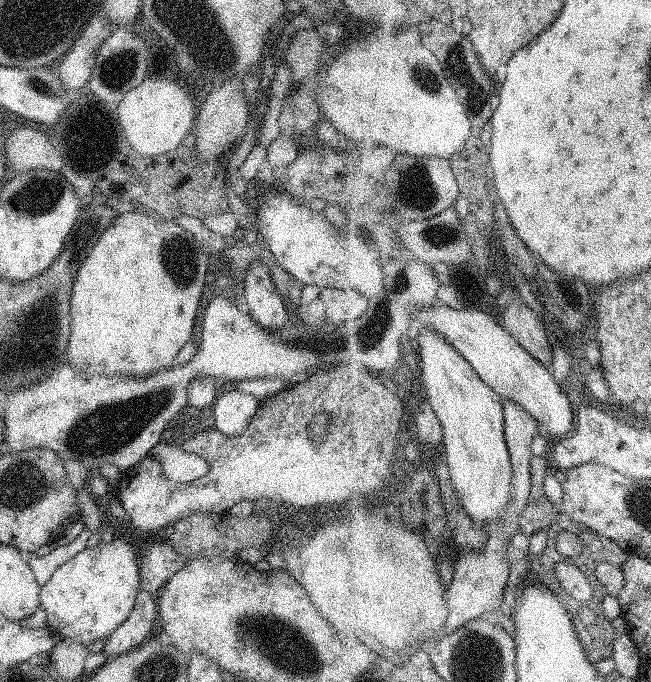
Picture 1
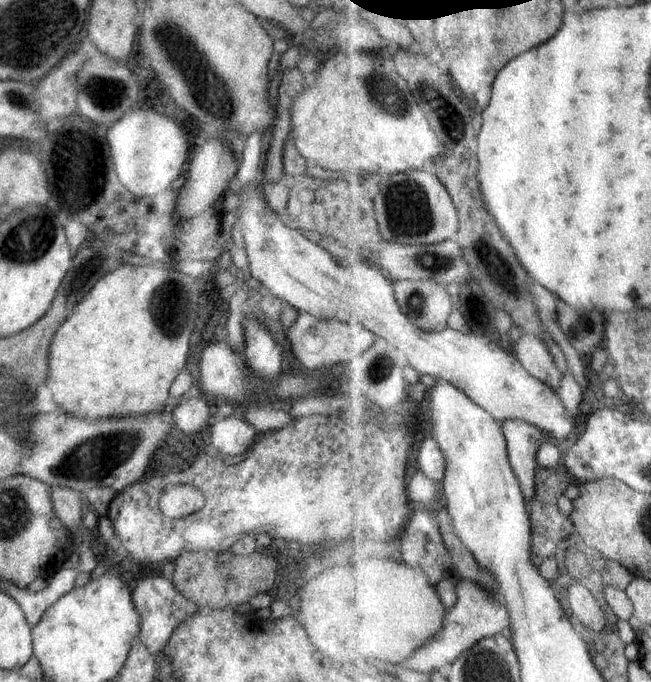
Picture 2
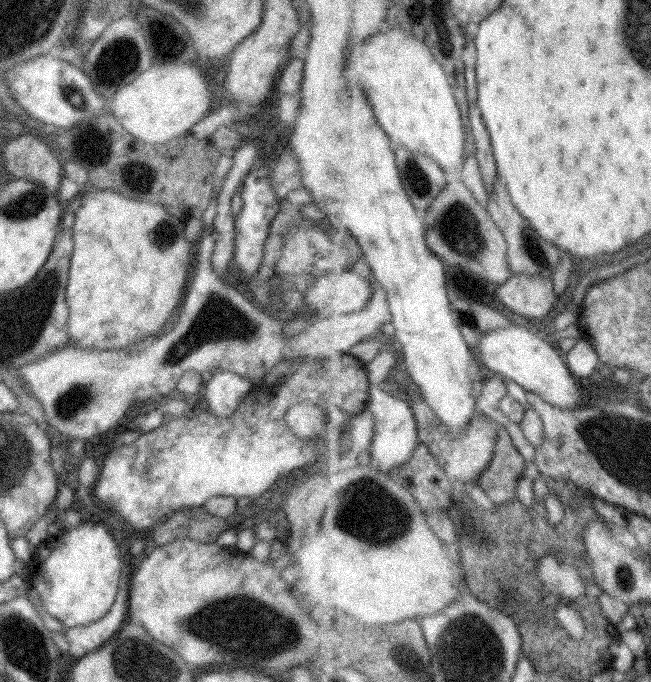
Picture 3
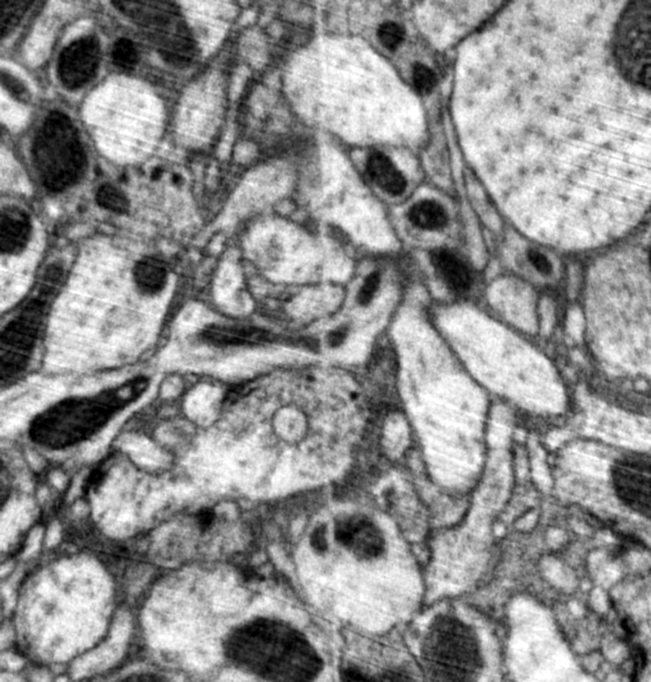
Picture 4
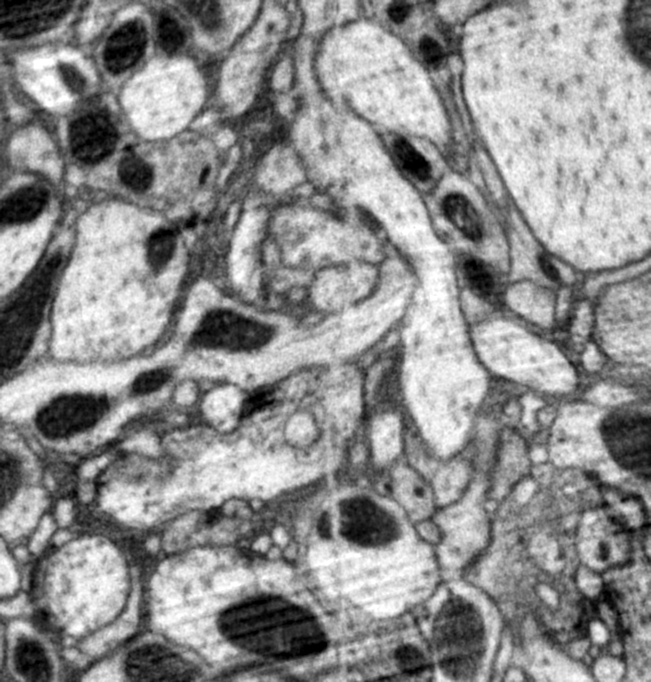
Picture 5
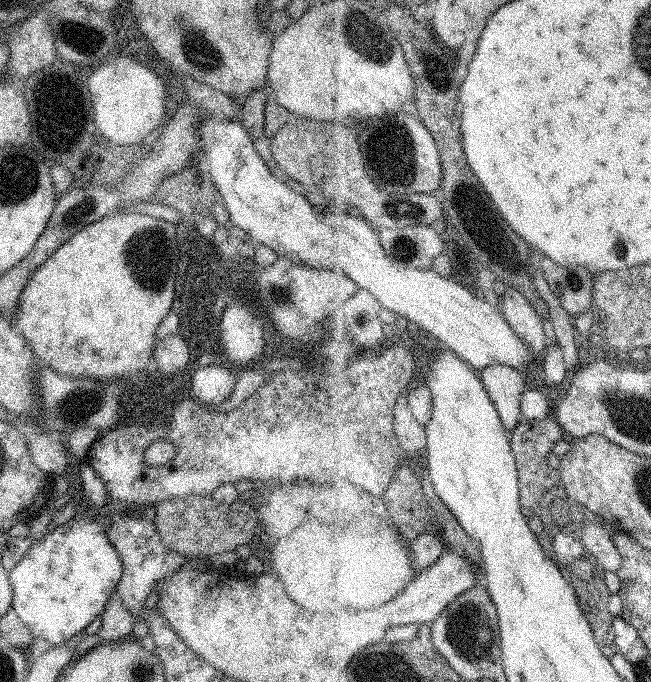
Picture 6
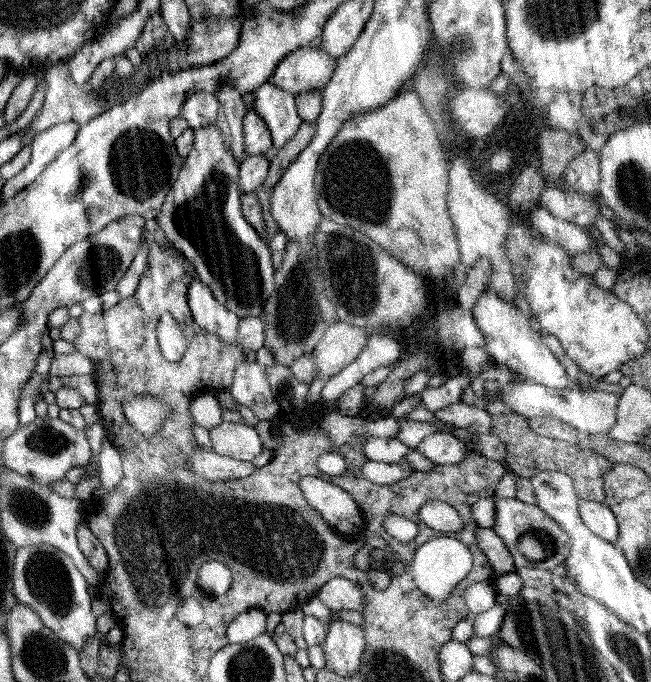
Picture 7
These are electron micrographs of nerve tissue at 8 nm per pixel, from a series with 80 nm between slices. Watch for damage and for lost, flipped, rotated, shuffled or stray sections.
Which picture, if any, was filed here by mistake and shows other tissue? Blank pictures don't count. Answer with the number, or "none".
7

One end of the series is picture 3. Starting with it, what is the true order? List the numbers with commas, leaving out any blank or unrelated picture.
3, 5, 4, 1, 2, 6

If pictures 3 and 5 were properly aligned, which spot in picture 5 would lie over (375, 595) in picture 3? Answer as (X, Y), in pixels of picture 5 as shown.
(380, 592)

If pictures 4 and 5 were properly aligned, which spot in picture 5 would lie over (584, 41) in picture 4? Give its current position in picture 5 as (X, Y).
(593, 19)

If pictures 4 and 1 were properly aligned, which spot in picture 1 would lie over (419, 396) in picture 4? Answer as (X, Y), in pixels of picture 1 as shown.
(442, 395)

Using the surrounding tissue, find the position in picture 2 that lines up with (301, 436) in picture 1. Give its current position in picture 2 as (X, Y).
(301, 473)

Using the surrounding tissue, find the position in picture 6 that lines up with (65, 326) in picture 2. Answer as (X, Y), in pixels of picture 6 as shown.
(49, 272)

